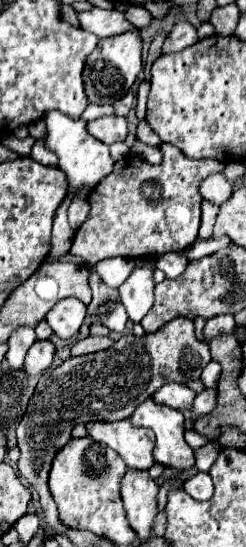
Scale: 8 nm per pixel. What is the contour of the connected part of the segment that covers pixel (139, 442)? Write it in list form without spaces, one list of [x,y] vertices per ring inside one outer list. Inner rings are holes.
[[[92,421],[86,425],[92,439],[114,449],[130,469],[150,469],[154,465],[154,433],[150,429],[138,429],[124,421]]]

